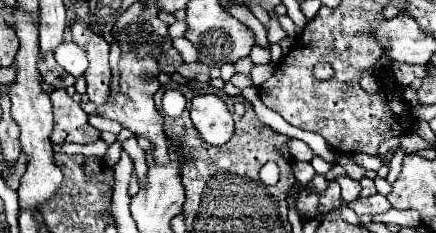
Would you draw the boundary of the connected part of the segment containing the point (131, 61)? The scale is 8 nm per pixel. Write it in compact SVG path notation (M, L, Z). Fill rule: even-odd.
M130 50L120 56L118 72L120 72L120 80L118 80L120 90L118 90L114 102L108 102L100 108L96 108L95 104L90 101L81 102L82 109L86 110L86 114L96 114L96 116L120 122L124 128L132 130L134 136L146 136L150 140L150 144L154 146L154 158L158 162L168 162L168 148L166 148L166 134L162 128L162 116L154 108L154 94L160 88L160 82L158 82L160 66L158 66L156 58L152 58L152 56L136 58L136 50Z

